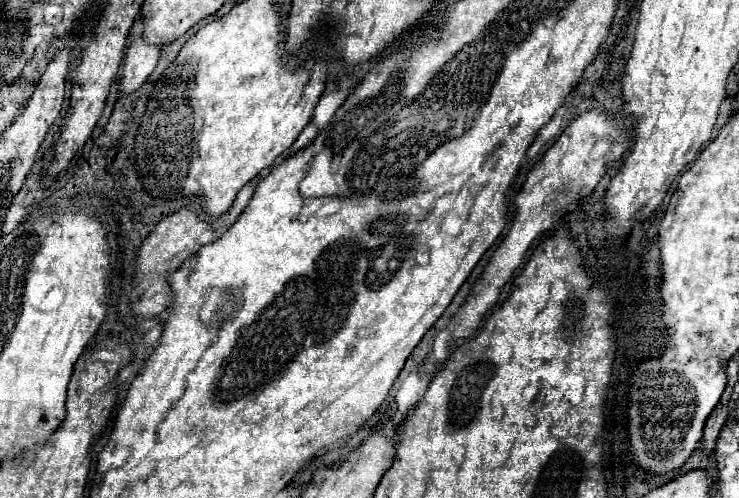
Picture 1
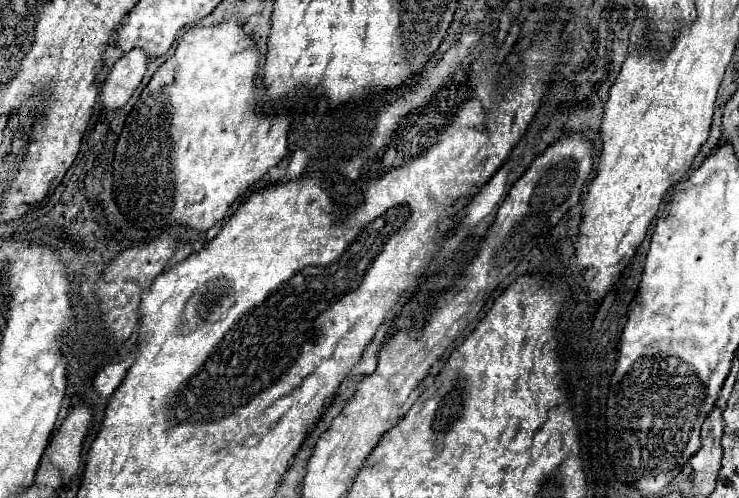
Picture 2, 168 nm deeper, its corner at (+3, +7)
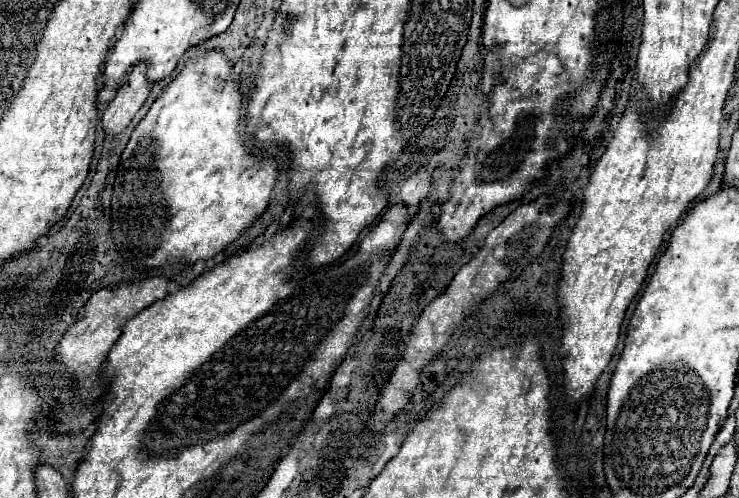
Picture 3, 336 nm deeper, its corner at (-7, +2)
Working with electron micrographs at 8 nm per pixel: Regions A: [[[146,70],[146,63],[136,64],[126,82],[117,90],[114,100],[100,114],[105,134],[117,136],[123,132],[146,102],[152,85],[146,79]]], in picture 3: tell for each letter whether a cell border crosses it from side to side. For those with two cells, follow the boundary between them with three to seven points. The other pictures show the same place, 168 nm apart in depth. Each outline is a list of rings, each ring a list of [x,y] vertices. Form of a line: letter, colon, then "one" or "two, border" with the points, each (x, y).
A: one

